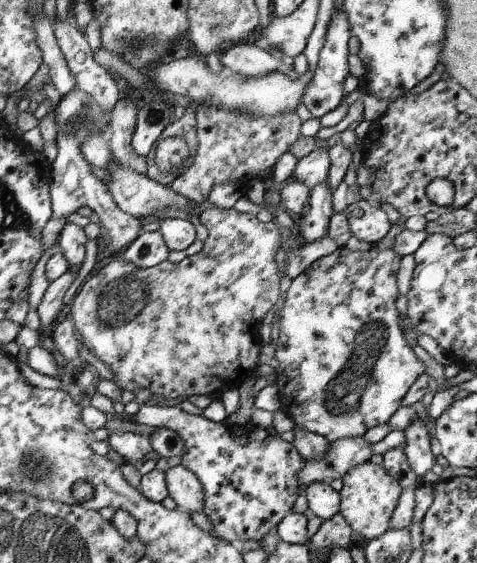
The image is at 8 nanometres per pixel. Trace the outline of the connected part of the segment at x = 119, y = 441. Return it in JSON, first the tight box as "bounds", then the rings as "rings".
{"bounds":[107,431,153,464],"rings":[[[116,431],[107,436],[107,439],[111,451],[124,459],[123,464],[135,464],[141,461],[147,452],[153,450],[151,439],[144,439],[132,432]]]}

